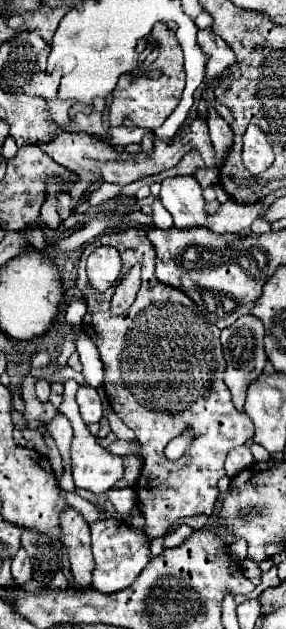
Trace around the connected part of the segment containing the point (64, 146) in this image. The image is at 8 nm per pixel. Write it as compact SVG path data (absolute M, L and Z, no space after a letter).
M196 118L188 128L184 128L180 134L176 134L174 138L168 140L156 140L156 150L152 154L128 154L128 152L116 152L110 144L96 140L94 136L90 138L88 134L72 134L72 132L60 132L56 136L56 140L48 142L48 144L40 144L40 148L60 166L76 172L80 176L80 182L90 186L96 180L104 180L104 182L112 182L112 184L132 184L136 180L142 180L146 176L154 176L160 174L168 168L174 168L182 156L190 150L198 150L201 154L206 166L214 168L215 152L208 134L208 122L202 118Z

